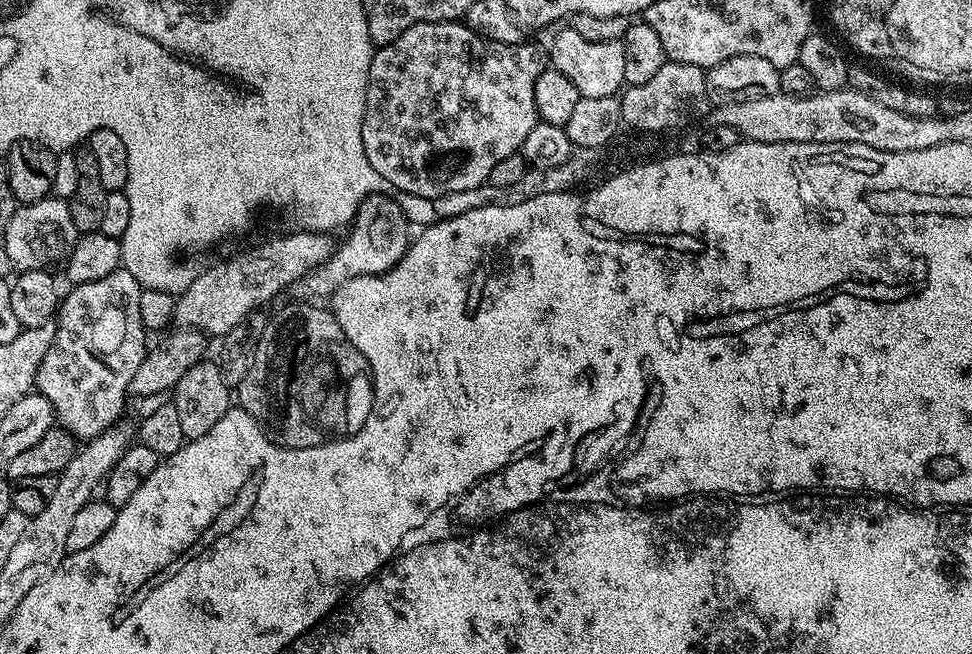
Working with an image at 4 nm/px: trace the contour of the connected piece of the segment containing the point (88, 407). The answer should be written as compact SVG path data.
M122 266L114 274L106 274L106 278L98 278L98 282L69 287L60 301L54 320L56 337L50 350L46 350L46 358L42 358L42 366L38 366L34 388L50 402L59 427L65 428L77 441L95 439L123 417L120 415L124 412L124 403L130 400L130 380L138 366L142 366L142 358L150 347L150 336L142 322L142 309L138 306L141 291L134 274Z

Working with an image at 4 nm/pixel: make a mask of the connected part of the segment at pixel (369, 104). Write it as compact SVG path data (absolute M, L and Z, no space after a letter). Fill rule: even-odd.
M439 20L410 26L394 42L379 45L373 51L370 62L370 78L366 90L366 110L362 122L362 146L366 146L366 158L370 158L370 166L374 166L377 176L384 179L385 185L396 187L397 193L418 194L422 198L438 198L442 194L458 194L460 190L474 190L488 183L490 174L502 158L510 158L519 153L522 142L526 142L526 134L534 130L538 122L534 106L534 82L538 82L538 74L542 67L536 48L527 42L519 44L503 44L487 40L474 30L470 30L463 22Z

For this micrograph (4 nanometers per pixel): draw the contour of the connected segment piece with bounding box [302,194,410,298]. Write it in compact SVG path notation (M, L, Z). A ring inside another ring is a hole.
M377 194L367 196L358 206L356 216L352 219L350 227L347 229L344 241L335 245L333 254L329 260L322 266L318 266L312 273L304 277L302 287L304 287L305 297L316 298L312 296L331 297L338 286L342 286L342 282L346 282L350 278L358 278L359 276L377 276L383 272L389 272L390 269L399 262L408 252L410 243L410 225L406 214L400 209L399 199L388 197L388 194Z

